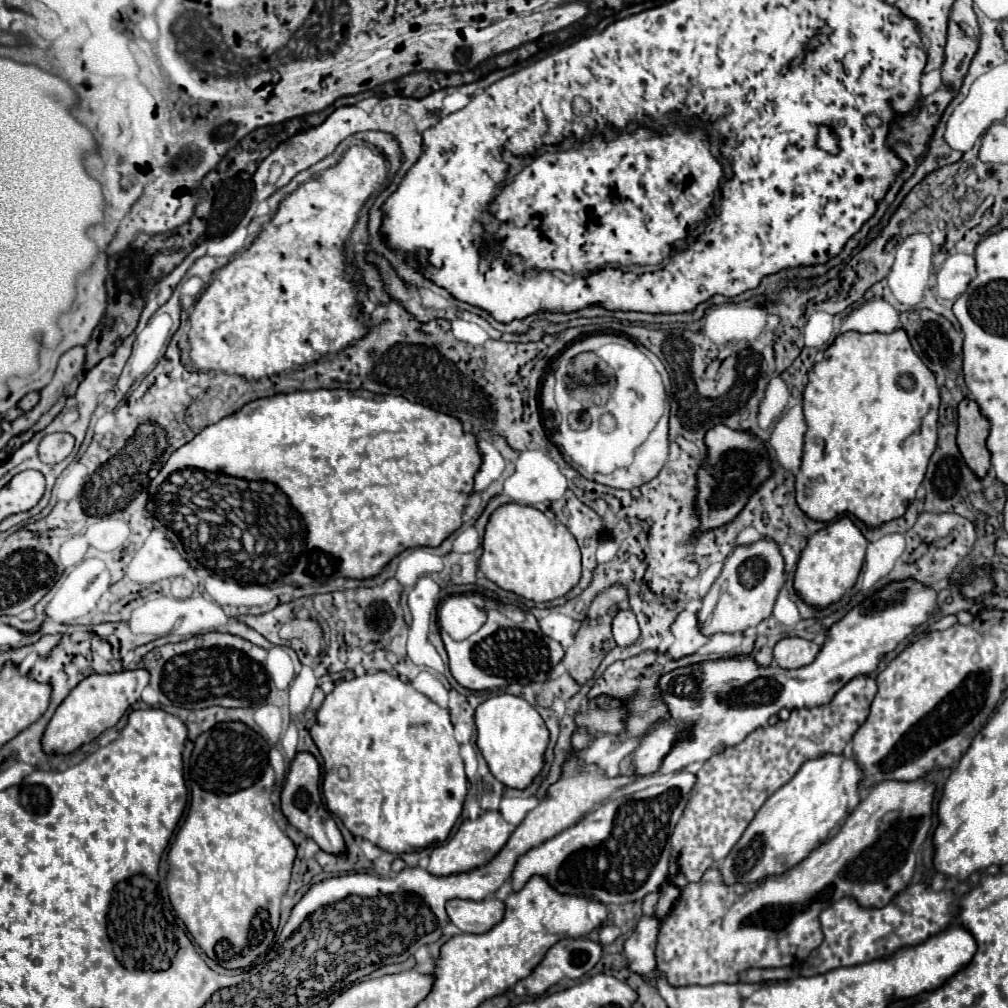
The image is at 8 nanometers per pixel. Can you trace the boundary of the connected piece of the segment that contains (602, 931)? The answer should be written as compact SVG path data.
M606 924L599 928L598 934L601 943L611 944L622 934L622 932L618 927Z

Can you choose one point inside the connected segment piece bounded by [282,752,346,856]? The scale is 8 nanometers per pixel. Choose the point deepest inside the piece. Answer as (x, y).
(301, 804)

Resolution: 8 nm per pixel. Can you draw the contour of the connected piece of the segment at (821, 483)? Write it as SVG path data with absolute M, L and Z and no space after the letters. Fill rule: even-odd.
M894 330L892 334L858 334L858 332L844 332L840 334L834 344L824 352L824 360L816 362L814 368L810 370L810 384L804 390L804 416L806 416L806 442L804 442L804 456L802 456L802 466L800 472L796 474L796 502L800 506L800 510L818 522L832 522L834 518L842 516L842 514L854 514L860 522L864 522L870 530L892 522L900 516L906 514L906 508L910 506L910 502L916 496L918 486L924 480L926 474L926 466L928 460L936 448L936 440L938 440L938 406L940 406L940 394L938 394L938 386L934 380L934 374L922 364L922 360L918 360L916 352L910 348L910 340L906 336L906 332L902 330ZM900 376L912 376L914 380L914 388L912 390L904 390L898 380Z

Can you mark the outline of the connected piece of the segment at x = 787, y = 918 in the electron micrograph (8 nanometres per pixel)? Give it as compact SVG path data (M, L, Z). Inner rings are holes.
M926 778L916 782L880 782L862 798L830 842L816 848L802 864L750 888L726 888L720 872L708 868L700 882L688 884L682 890L678 904L660 922L656 970L666 976L670 986L712 986L720 982L738 984L740 972L748 968L782 968L804 962L824 940L820 928L822 910L842 898L854 898L862 908L884 908L912 884L918 848L932 828L932 798L934 784Z

